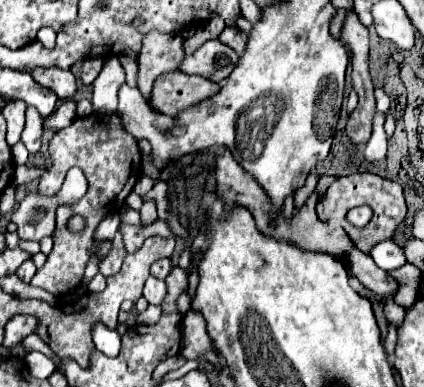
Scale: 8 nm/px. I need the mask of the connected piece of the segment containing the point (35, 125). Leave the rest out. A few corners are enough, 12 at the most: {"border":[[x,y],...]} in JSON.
{"border":[[28,106],[22,142],[30,154],[40,150],[42,116]]}

